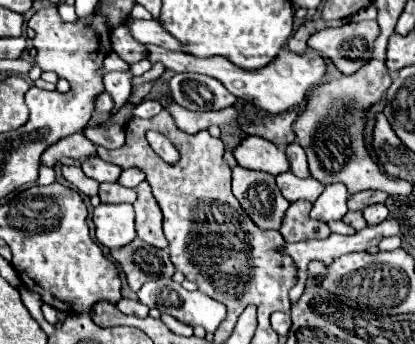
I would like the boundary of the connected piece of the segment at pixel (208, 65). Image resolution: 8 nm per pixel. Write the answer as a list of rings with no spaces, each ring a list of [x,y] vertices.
[[[146,45],[146,59],[150,63],[162,63],[166,69],[172,69],[174,73],[204,73],[218,79],[232,95],[238,99],[250,101],[260,109],[266,109],[268,113],[284,113],[292,107],[298,107],[306,101],[310,91],[324,81],[326,75],[326,59],[320,57],[316,51],[306,51],[302,55],[292,53],[288,47],[280,49],[280,55],[266,67],[256,71],[244,71],[236,65],[232,65],[228,59],[212,57],[212,59],[198,59],[194,55],[182,53],[182,51],[164,51],[164,47],[152,47]]]

